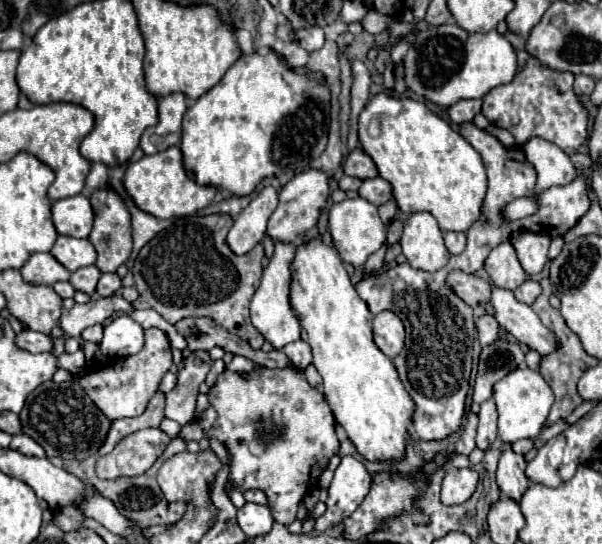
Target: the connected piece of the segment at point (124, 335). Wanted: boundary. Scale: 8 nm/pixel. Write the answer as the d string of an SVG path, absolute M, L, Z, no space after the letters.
M127 314L113 318L103 332L101 352L111 358L125 358L143 348L143 328Z

